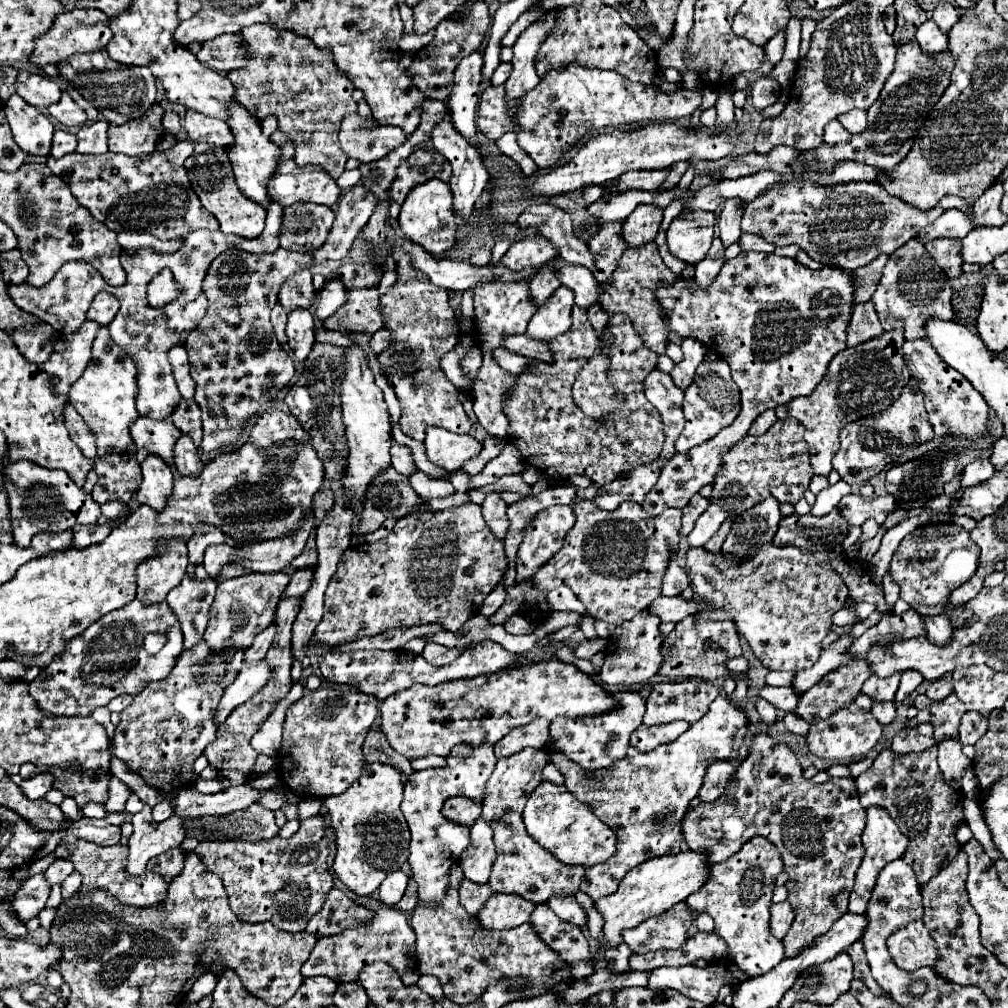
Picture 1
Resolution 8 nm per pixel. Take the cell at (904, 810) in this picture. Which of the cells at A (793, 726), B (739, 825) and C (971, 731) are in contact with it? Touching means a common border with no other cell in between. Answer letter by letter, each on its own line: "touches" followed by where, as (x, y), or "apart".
A: apart
B: touches (857, 795)
C: apart

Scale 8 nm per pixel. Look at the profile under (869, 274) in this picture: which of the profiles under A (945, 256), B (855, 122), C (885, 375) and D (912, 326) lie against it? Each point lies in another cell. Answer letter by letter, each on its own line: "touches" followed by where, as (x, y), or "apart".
A: apart
B: apart
C: apart
D: touches (880, 277)

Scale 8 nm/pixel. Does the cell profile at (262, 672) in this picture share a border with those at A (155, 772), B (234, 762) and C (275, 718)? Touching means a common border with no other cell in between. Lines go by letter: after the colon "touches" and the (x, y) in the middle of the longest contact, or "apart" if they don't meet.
A: touches (216, 709)
B: touches (254, 695)
C: apart

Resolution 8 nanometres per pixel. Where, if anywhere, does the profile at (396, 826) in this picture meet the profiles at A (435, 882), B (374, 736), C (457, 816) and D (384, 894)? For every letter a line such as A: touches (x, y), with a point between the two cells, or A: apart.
A: touches (405, 820)
B: touches (389, 765)
C: apart
D: touches (387, 875)

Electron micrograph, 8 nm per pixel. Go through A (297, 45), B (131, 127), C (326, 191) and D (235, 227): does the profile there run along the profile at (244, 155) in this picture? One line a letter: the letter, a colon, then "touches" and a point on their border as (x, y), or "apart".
A: touches (247, 108)
B: apart
C: touches (277, 167)
D: touches (239, 187)

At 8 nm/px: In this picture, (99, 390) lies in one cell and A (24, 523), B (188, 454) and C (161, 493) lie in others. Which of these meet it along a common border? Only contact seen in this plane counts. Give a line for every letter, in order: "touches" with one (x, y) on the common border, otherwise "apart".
A: touches (94, 499)
B: apart
C: touches (140, 478)

